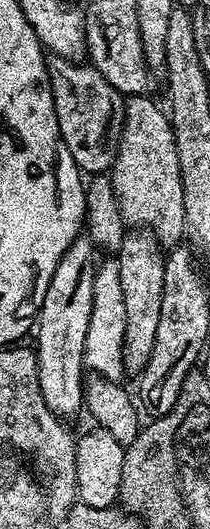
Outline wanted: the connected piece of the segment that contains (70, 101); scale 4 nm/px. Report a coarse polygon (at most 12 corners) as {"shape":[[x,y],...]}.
{"shape":[[47,56],[61,138],[106,173],[124,97],[87,62]]}

